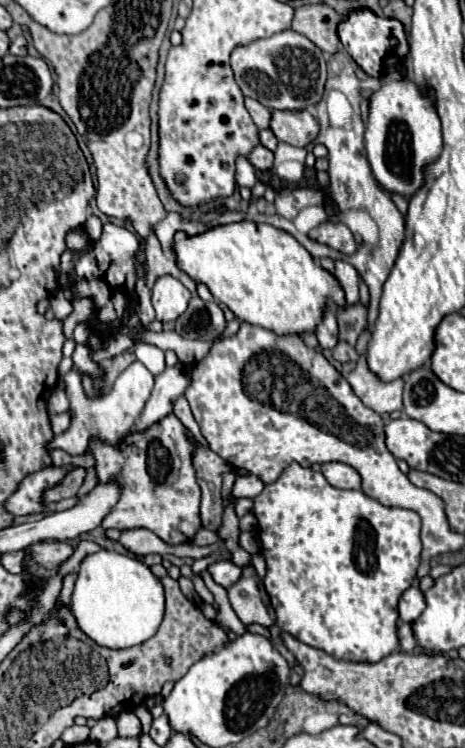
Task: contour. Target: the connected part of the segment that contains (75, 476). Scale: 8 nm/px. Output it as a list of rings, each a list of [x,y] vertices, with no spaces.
[[[73,467],[59,485],[53,485],[49,489],[43,491],[43,505],[51,505],[51,503],[57,503],[61,499],[67,499],[67,497],[75,497],[81,483],[85,479],[85,469],[83,467]]]

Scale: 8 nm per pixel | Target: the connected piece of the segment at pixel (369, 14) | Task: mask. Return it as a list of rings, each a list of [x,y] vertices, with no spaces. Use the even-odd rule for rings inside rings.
[[[355,9],[349,11],[343,21],[339,21],[339,41],[343,43],[345,51],[353,57],[353,61],[371,77],[381,77],[383,73],[383,59],[387,53],[395,53],[397,57],[407,55],[407,37],[403,31],[403,25],[397,19],[379,17],[371,9]]]

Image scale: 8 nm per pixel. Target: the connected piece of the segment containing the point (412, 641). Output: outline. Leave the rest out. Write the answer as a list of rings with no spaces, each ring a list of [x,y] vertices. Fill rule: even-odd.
[[[399,624],[397,634],[399,637],[401,649],[405,652],[412,652],[417,645],[416,639],[412,632],[412,624]]]

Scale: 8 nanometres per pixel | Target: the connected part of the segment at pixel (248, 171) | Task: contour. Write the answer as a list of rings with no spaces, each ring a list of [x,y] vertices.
[[[239,157],[236,161],[235,181],[239,187],[254,187],[257,177],[255,177],[255,167],[245,159]]]

